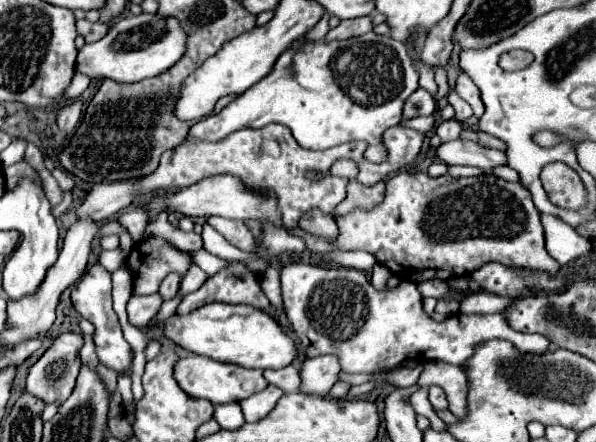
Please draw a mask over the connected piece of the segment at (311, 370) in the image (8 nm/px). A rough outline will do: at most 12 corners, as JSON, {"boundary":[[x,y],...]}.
{"boundary":[[334,355],[306,359],[298,391],[326,397],[338,381]]}

